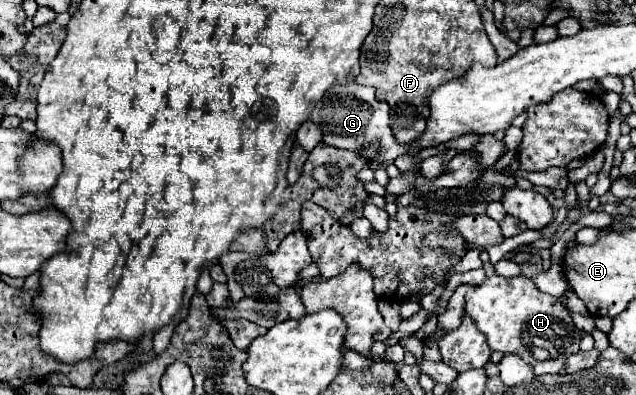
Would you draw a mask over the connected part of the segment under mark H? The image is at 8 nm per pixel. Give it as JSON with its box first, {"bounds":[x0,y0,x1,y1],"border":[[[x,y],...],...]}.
{"bounds":[466,276,582,376],"border":[[[490,276],[480,286],[466,294],[466,314],[476,328],[486,336],[492,350],[504,354],[518,354],[526,360],[536,376],[564,372],[566,358],[580,350],[582,332],[574,326],[568,310],[558,298],[540,292],[526,276]]]}

